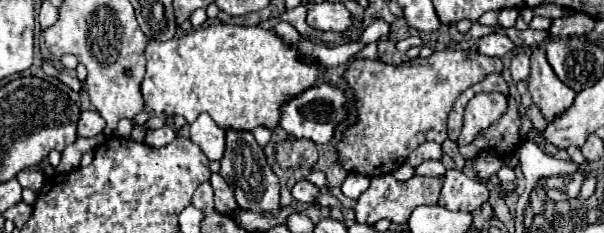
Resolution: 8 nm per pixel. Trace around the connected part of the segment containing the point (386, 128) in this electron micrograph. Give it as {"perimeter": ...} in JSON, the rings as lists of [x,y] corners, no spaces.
{"perimeter":[[[446,48],[446,50],[434,52],[430,58],[416,58],[416,60],[398,64],[398,66],[388,66],[388,64],[382,64],[376,60],[354,60],[354,64],[346,70],[346,80],[358,96],[356,108],[358,108],[360,120],[356,122],[356,126],[348,128],[344,134],[344,140],[338,142],[338,154],[340,154],[342,166],[348,172],[364,174],[368,178],[382,176],[382,174],[390,174],[398,166],[402,166],[406,156],[412,150],[416,150],[422,142],[434,140],[434,142],[442,144],[448,138],[446,136],[446,118],[448,118],[448,112],[452,110],[456,98],[464,90],[474,86],[476,82],[482,82],[492,72],[502,72],[502,60],[484,56],[476,50]]]}

